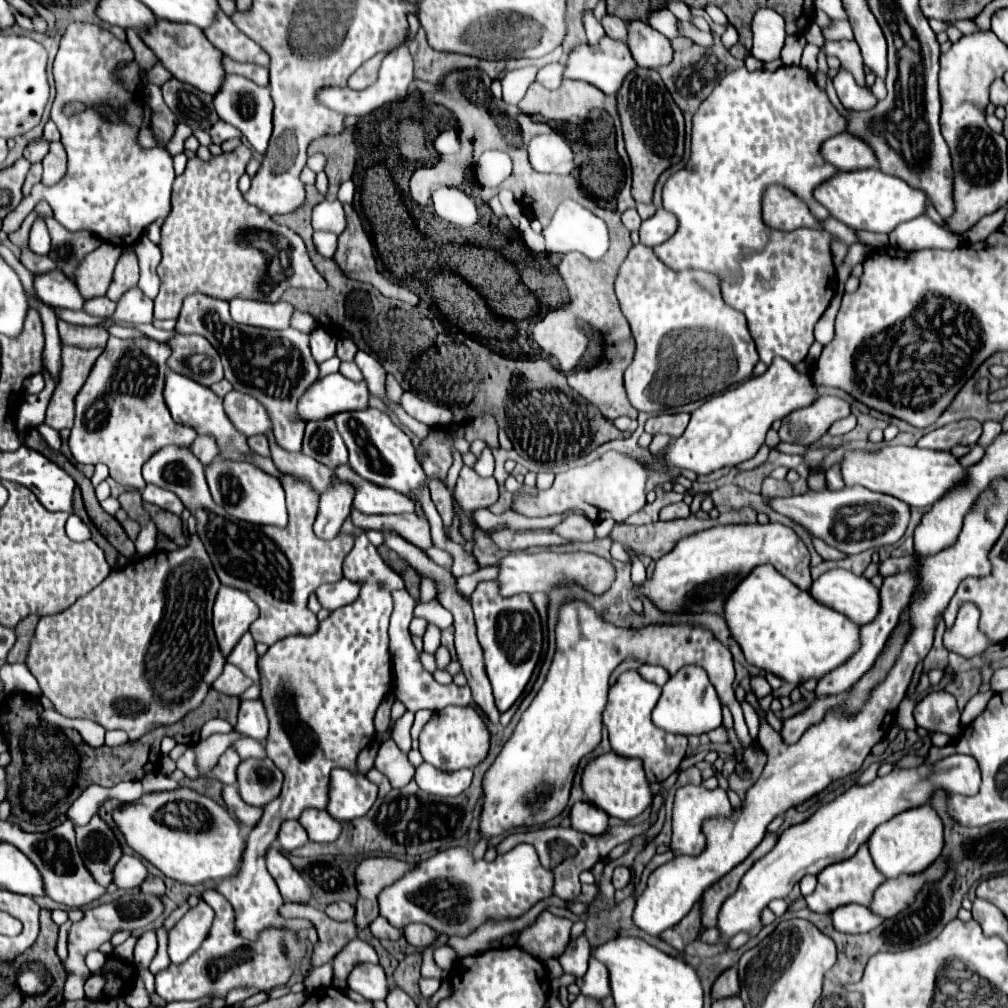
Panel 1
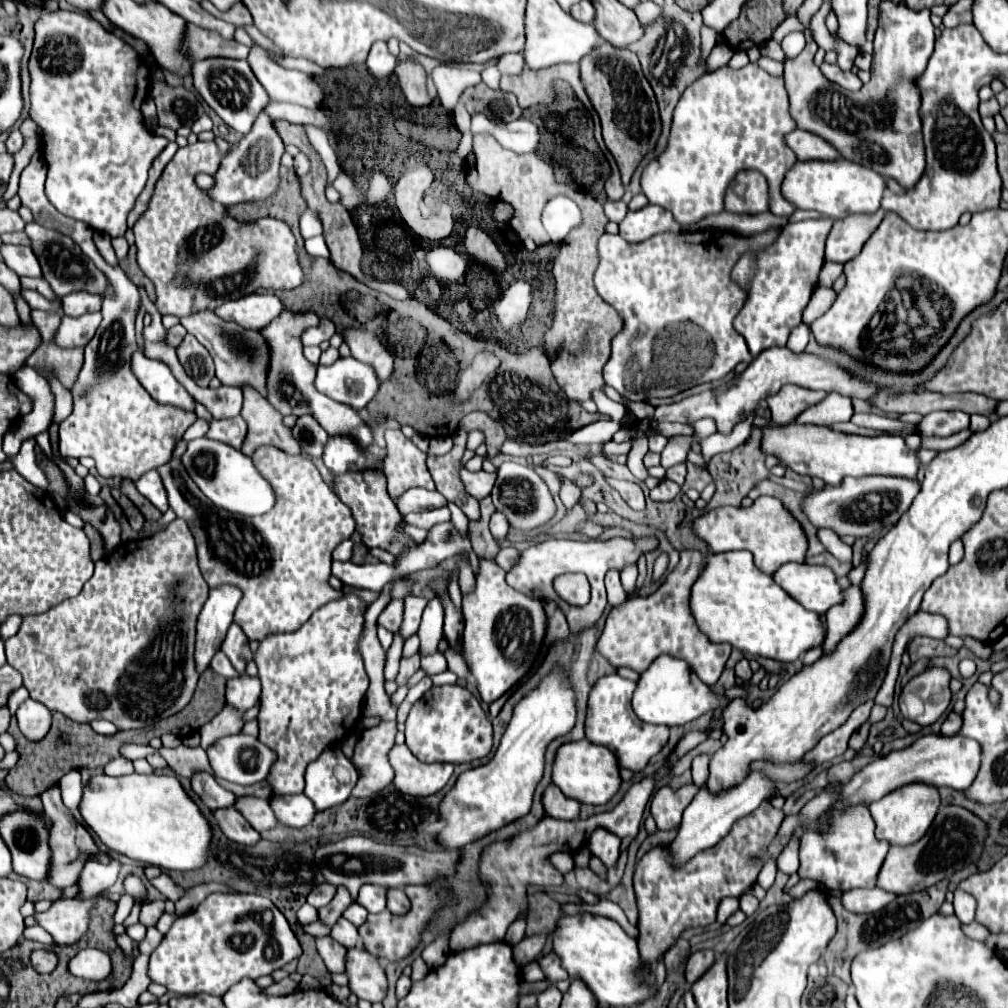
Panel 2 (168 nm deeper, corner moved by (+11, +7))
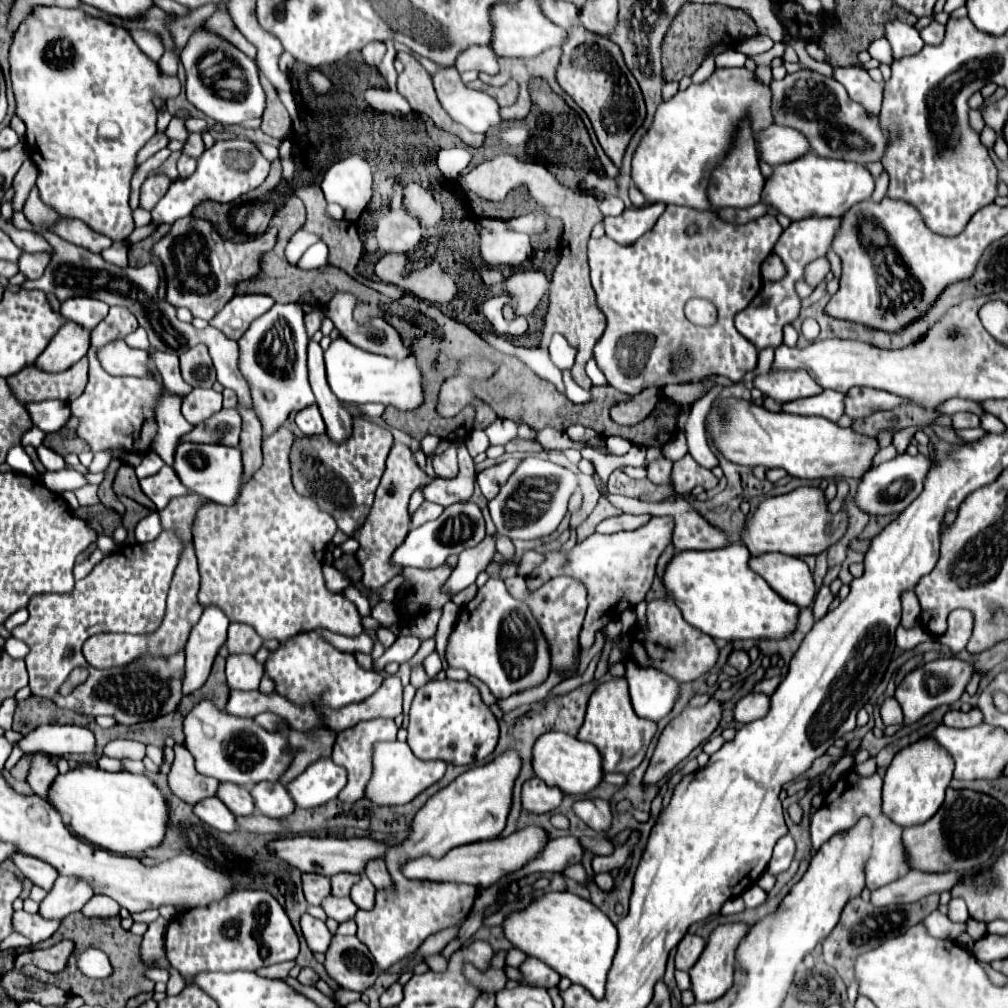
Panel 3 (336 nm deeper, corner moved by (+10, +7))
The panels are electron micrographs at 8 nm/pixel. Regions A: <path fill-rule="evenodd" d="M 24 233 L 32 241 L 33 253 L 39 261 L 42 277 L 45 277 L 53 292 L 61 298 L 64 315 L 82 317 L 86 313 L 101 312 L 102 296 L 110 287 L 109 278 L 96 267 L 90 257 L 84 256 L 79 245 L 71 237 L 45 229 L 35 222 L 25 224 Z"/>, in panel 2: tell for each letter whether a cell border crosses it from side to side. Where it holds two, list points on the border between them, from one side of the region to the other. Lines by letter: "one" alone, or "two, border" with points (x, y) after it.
A: two, border (101, 296), (86, 290), (77, 290), (69, 292), (61, 298)

